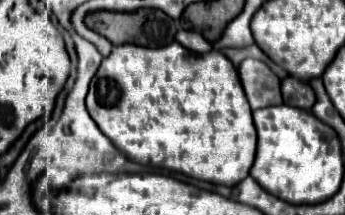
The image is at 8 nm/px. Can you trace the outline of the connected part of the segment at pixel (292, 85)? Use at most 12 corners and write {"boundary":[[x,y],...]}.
{"boundary":[[286,77],[282,97],[286,105],[312,109],[316,101],[308,83]]}

